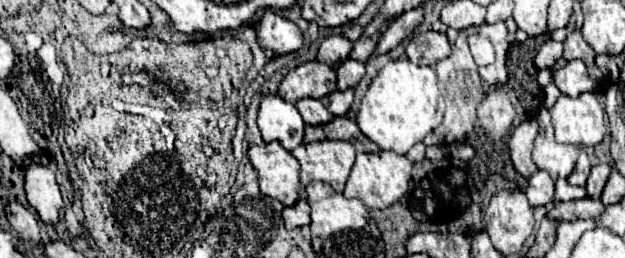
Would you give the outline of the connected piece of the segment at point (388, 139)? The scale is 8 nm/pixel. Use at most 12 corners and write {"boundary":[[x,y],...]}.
{"boundary":[[389,61],[359,129],[405,155],[443,117],[431,67]]}

